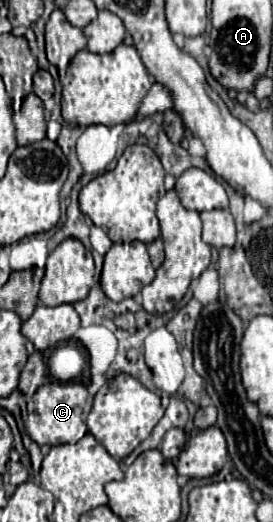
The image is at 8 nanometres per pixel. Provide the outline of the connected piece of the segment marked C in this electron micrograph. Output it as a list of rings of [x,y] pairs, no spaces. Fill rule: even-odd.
[[[47,382],[33,394],[31,408],[27,418],[27,432],[39,446],[49,444],[75,444],[87,434],[87,414],[93,406],[93,396],[87,392],[87,388],[79,382]]]

